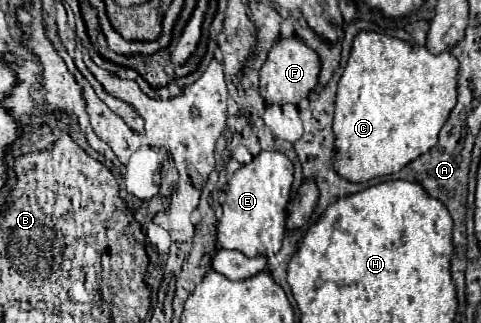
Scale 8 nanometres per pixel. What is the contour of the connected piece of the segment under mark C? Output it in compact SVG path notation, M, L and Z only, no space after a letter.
M367 31L359 33L353 41L351 57L341 75L335 97L335 173L351 183L365 183L375 177L397 173L407 163L415 161L415 157L435 147L439 131L457 101L457 67L457 59L449 51L431 55L427 47L405 43L395 37Z

